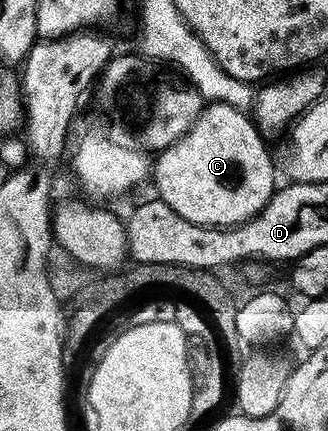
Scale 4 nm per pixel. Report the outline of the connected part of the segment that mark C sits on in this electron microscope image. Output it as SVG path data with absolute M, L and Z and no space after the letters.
M225 102L206 105L189 133L156 155L157 160L155 158L151 166L151 182L157 185L156 197L175 208L183 220L191 220L200 226L228 228L246 222L265 207L275 189L273 158L261 137L262 131L244 109L231 107Z

